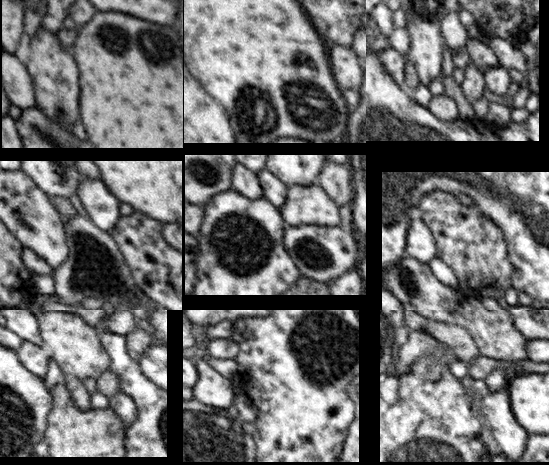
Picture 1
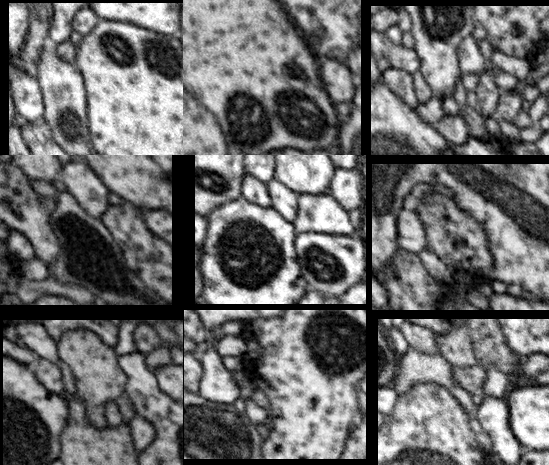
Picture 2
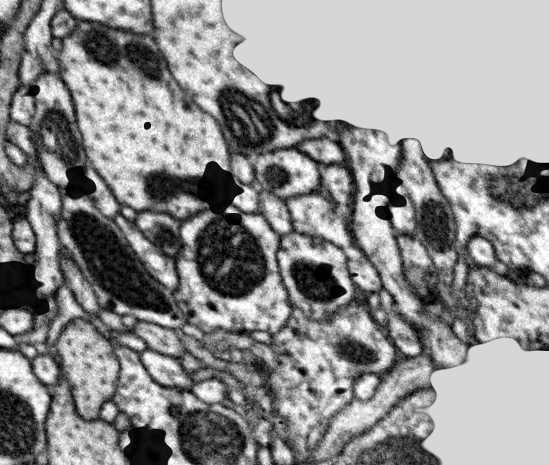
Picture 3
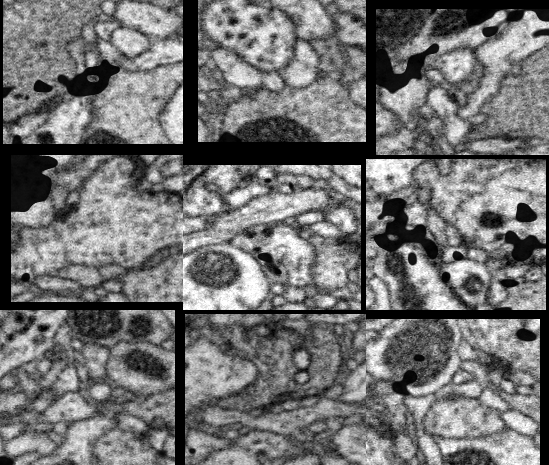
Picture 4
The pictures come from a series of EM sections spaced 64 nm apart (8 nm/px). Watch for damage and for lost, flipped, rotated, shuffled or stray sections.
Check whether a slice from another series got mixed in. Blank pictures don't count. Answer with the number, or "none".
4

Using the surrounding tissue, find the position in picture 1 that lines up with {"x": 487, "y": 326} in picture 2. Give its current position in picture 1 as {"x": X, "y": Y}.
{"x": 489, "y": 313}

